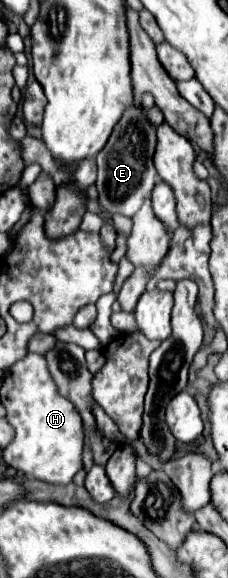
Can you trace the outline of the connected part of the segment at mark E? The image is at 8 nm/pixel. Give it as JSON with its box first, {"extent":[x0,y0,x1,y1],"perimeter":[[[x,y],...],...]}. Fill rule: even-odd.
{"extent":[96,104,158,218],"perimeter":[[[134,104],[124,112],[122,120],[116,124],[106,146],[96,156],[98,160],[98,180],[96,180],[98,202],[104,210],[108,210],[110,214],[124,214],[128,218],[132,218],[140,210],[144,198],[150,196],[158,180],[154,162],[152,162],[154,150],[156,150],[156,128],[148,122],[146,112],[138,104]],[[134,132],[136,132],[136,152],[128,152],[132,146]]]}

